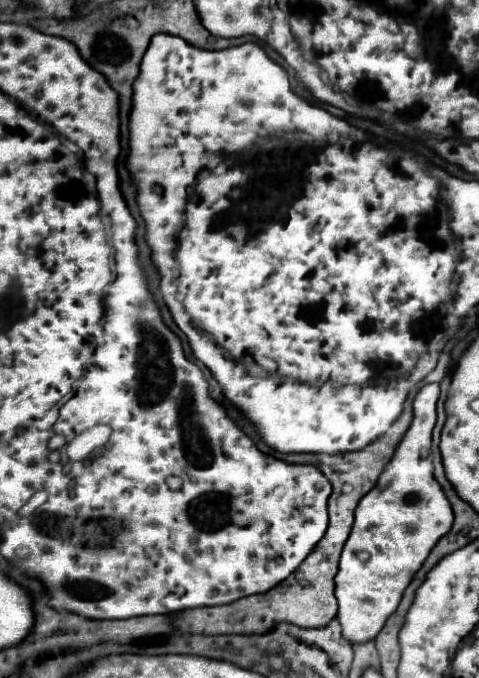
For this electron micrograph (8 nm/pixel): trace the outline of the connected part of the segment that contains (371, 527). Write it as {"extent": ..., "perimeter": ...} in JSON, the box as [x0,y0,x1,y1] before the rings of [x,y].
{"extent":[336,384,454,644],"perimeter":[[[426,384],[416,400],[414,400],[414,420],[408,428],[406,436],[402,438],[402,444],[398,446],[398,452],[390,460],[390,464],[384,468],[382,476],[378,478],[378,484],[360,500],[356,508],[356,520],[352,526],[352,532],[344,544],[342,556],[340,556],[340,570],[336,574],[336,600],[338,600],[338,620],[342,626],[342,640],[350,640],[350,644],[364,644],[378,636],[386,620],[392,616],[392,612],[398,608],[402,600],[402,592],[410,584],[414,572],[422,566],[426,556],[430,554],[430,548],[452,528],[454,514],[450,508],[450,502],[442,490],[442,486],[434,478],[434,466],[432,466],[432,428],[436,424],[436,402],[440,396],[438,384]]]}

